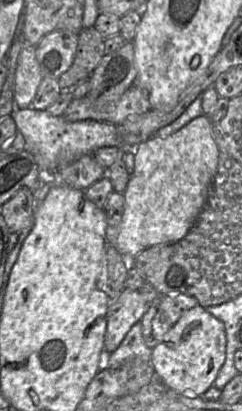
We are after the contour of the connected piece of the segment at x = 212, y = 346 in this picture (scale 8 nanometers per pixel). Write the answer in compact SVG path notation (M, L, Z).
M196 305L186 311L164 335L163 340L152 348L150 361L164 384L180 393L203 395L215 382L219 370L226 358L226 332L224 323L206 311L201 305Z

